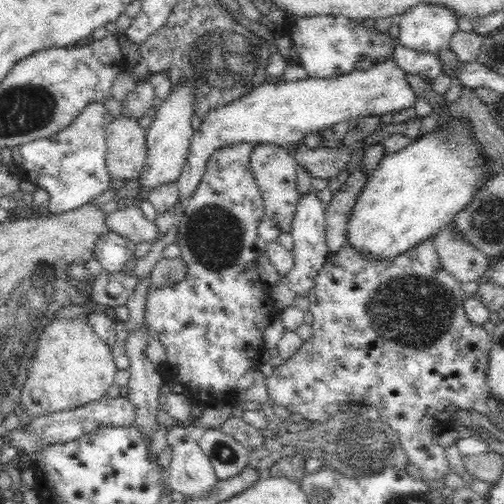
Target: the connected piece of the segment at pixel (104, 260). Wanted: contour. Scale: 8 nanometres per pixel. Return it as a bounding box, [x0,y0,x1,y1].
[94,232,136,272]

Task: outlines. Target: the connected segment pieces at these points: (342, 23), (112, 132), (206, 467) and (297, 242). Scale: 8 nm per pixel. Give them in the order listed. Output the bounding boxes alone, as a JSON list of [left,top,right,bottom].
[[288,14,399,78],[105,114,147,180],[167,424,219,496],[269,190,329,311]]

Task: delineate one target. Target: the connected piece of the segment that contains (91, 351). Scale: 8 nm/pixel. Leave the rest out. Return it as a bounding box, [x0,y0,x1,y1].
[20,319,117,417]

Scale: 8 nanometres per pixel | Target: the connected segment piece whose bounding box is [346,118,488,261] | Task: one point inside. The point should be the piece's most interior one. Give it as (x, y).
(412, 193)

